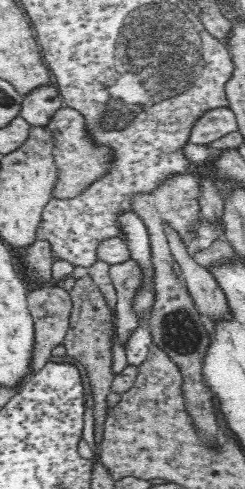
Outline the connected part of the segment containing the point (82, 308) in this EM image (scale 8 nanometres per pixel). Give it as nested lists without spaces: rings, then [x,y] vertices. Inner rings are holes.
[[[88,275],[82,277],[80,281],[76,281],[74,289],[70,291],[73,308],[69,320],[70,329],[65,336],[63,345],[66,348],[67,355],[78,358],[78,361],[84,365],[88,373],[89,383],[94,392],[94,417],[95,417],[95,438],[101,442],[108,406],[106,398],[111,392],[110,383],[115,378],[112,376],[112,340],[113,333],[112,312],[105,303],[105,298],[94,285],[92,279]]]

